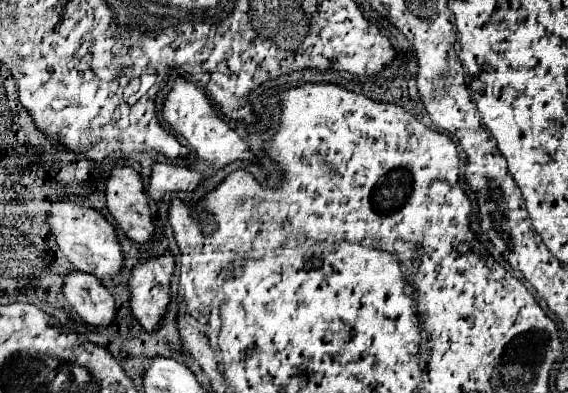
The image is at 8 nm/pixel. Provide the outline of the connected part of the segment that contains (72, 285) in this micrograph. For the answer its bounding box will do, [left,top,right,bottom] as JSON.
[63,271,117,327]

